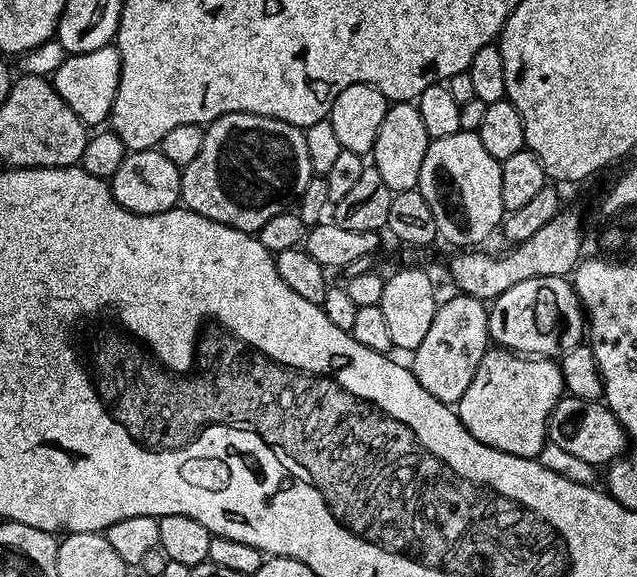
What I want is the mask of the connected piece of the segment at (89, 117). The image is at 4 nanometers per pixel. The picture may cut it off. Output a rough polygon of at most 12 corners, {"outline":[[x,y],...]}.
{"outline":[[116,45],[68,55],[52,74],[87,128],[110,121],[119,92]]}

